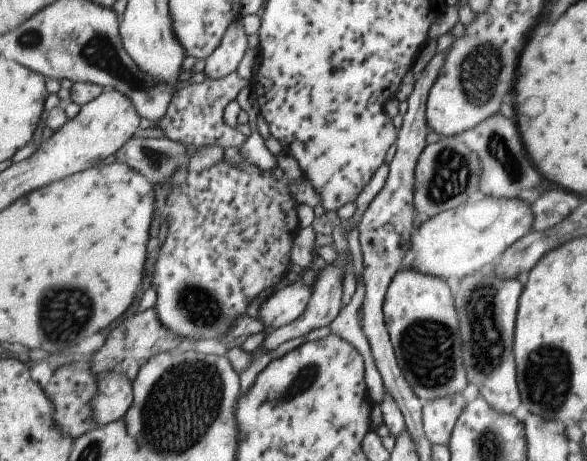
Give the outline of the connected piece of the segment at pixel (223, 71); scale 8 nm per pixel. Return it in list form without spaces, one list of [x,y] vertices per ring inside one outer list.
[[[240,17],[228,28],[219,48],[207,59],[204,69],[206,79],[220,79],[236,71],[248,48],[248,34]]]

